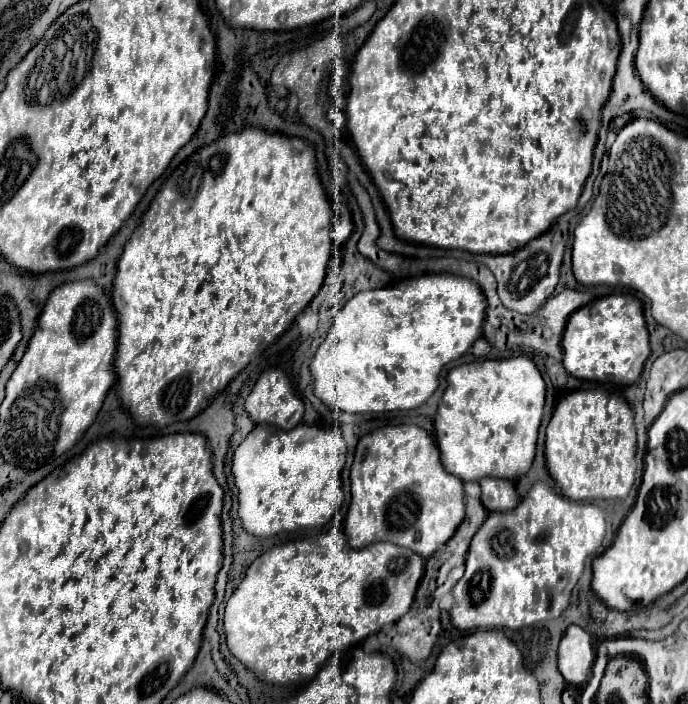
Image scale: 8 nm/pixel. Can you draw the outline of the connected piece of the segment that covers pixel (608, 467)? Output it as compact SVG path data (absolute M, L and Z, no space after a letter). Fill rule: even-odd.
M601 389L575 390L563 396L547 426L545 462L551 478L571 500L627 498L635 482L637 434L633 410L623 396Z

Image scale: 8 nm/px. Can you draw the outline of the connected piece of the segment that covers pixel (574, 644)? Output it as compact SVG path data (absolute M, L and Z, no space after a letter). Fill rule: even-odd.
M569 626L559 644L559 672L565 682L573 686L581 686L587 682L591 666L595 660L593 640L581 626Z

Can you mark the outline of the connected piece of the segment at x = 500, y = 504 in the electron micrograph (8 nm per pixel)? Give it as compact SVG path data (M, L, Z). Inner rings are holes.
M485 478L481 484L481 502L487 510L513 510L519 504L519 496L515 492L515 484L511 480L497 480L497 478Z

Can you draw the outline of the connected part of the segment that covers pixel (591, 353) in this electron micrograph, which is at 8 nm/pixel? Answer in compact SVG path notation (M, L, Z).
M614 294L595 300L569 316L563 334L563 366L581 380L607 380L633 384L649 358L649 332L641 300L629 294Z

